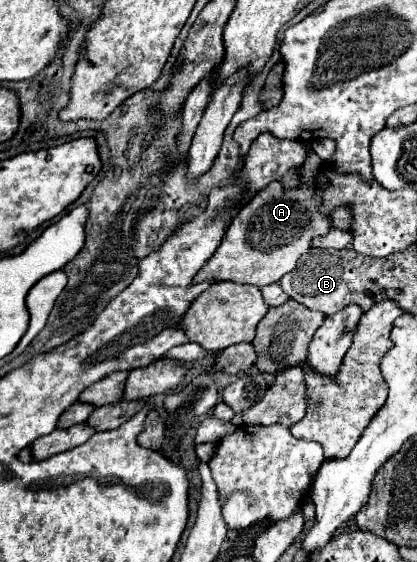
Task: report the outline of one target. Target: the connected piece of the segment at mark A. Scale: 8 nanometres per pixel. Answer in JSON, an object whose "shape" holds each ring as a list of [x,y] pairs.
{"shape":[[[310,152],[308,160],[300,168],[300,184],[296,188],[284,188],[282,182],[272,182],[260,190],[232,220],[220,248],[196,274],[196,280],[232,280],[238,284],[266,286],[278,282],[286,272],[296,268],[296,262],[302,254],[310,250],[314,236],[328,234],[332,224],[330,218],[320,210],[322,198],[320,188],[316,186],[322,160]]]}

